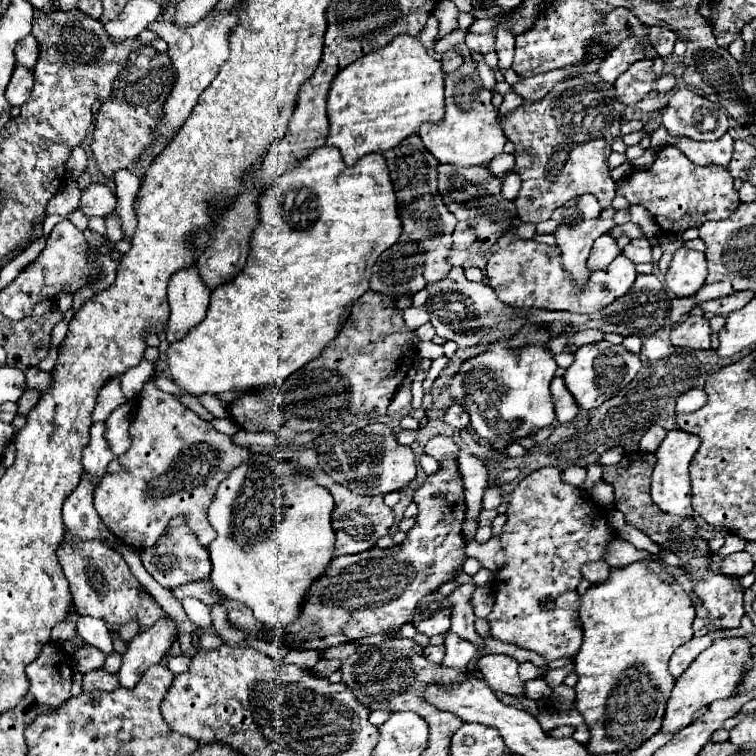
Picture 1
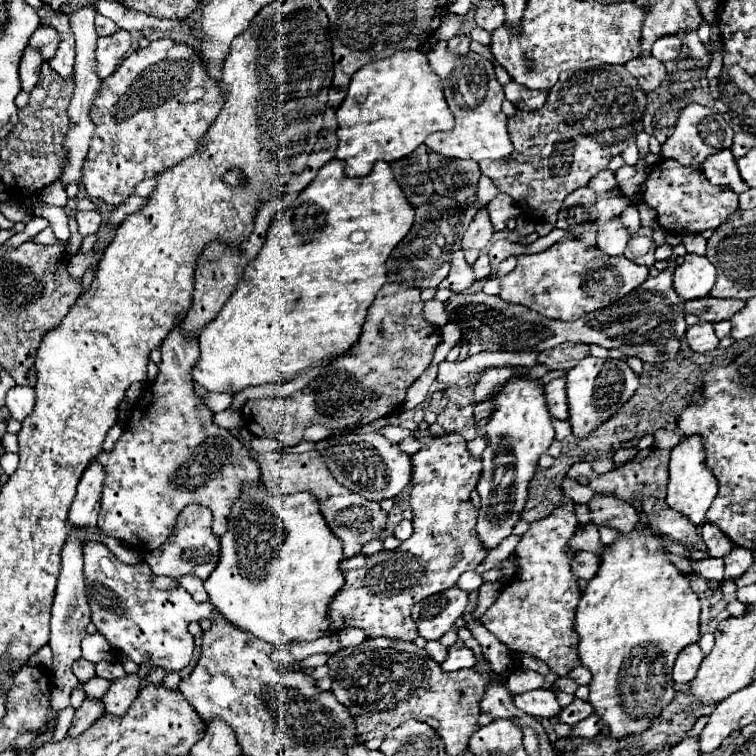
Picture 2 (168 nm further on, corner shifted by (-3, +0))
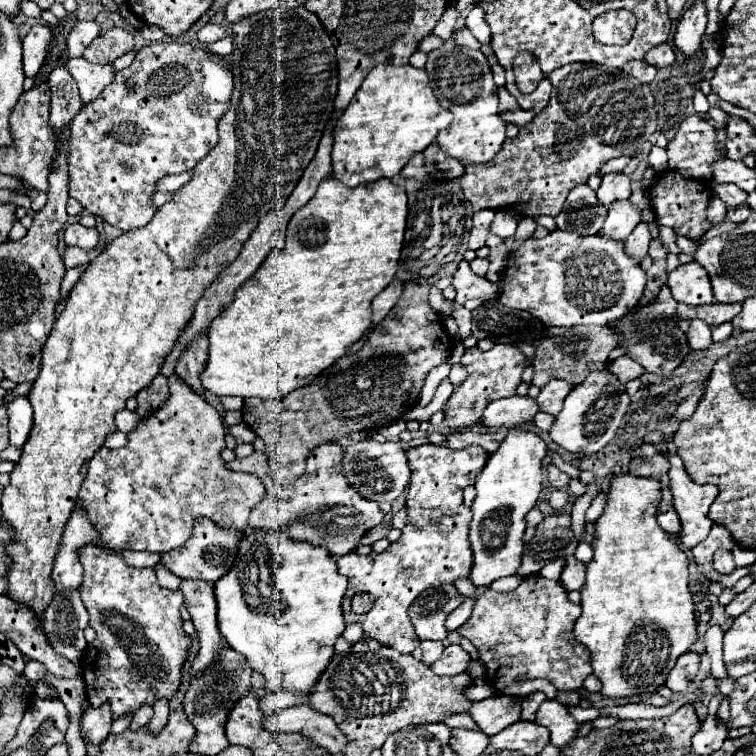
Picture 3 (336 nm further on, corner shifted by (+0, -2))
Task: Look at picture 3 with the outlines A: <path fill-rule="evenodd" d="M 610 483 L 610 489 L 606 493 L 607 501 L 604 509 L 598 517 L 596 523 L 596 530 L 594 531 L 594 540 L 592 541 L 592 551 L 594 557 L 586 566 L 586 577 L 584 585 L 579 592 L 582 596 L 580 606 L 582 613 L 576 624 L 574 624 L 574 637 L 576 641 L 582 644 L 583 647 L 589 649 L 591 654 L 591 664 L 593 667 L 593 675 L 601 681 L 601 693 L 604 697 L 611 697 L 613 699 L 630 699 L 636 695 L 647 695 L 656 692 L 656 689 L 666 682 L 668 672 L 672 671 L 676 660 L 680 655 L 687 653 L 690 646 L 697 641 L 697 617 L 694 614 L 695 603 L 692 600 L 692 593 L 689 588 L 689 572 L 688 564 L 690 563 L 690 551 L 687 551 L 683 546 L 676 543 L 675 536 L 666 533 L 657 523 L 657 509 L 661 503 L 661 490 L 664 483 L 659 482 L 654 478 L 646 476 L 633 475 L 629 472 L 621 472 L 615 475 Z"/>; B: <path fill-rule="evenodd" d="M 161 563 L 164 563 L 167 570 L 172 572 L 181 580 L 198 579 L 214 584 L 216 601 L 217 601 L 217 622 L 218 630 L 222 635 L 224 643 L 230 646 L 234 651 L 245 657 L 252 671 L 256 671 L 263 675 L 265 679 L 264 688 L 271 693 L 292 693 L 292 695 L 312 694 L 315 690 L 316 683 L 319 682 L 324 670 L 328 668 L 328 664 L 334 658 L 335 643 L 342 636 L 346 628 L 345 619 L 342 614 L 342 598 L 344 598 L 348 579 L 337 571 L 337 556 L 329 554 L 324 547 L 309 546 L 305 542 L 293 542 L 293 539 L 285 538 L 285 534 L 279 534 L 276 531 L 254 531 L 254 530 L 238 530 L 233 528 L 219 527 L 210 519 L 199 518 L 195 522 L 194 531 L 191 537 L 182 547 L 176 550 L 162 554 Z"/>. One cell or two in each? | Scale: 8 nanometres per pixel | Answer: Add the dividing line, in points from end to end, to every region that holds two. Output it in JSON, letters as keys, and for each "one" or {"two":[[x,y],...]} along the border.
{"A":"one","B":{"two":[[247,531],[239,541],[234,565],[215,584]]}}

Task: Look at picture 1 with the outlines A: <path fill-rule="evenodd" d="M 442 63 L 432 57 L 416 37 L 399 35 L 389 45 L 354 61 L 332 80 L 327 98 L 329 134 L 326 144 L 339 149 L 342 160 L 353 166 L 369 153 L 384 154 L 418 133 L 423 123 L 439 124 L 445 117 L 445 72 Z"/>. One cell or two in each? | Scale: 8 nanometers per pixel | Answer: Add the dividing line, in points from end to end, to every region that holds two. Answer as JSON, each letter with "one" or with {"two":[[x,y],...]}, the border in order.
{"A":"one"}

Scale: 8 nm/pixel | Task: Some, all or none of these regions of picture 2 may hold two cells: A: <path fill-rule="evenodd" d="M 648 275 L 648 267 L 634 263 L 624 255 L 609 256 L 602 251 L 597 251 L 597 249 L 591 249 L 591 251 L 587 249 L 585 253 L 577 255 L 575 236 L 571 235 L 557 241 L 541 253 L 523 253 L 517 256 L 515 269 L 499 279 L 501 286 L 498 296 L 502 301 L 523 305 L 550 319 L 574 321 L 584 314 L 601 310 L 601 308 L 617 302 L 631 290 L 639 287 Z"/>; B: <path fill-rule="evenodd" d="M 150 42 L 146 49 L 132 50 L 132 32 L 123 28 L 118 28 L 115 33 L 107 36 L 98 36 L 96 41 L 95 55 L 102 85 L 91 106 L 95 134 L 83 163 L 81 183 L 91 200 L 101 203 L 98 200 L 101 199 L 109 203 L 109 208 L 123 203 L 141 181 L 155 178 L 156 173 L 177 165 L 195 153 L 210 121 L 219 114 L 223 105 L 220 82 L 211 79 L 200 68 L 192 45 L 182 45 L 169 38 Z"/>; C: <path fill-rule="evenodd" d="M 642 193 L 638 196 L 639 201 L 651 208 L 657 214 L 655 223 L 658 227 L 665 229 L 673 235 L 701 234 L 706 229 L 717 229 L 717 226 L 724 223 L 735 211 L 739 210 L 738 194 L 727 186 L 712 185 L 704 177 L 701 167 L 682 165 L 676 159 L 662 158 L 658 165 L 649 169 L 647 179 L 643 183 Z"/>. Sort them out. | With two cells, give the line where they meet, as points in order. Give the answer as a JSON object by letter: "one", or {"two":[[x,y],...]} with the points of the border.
{"A":"one","B":{"two":[[131,49],[117,64],[111,74],[101,79]]},"C":"one"}

